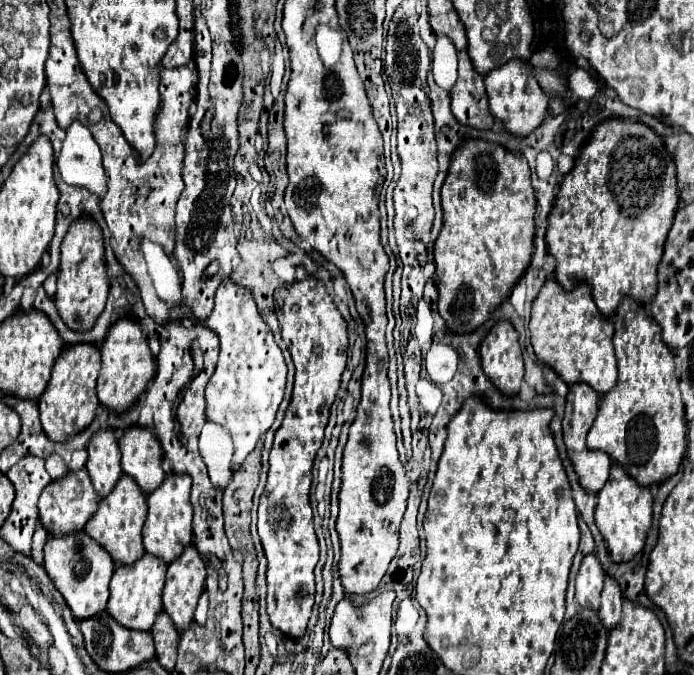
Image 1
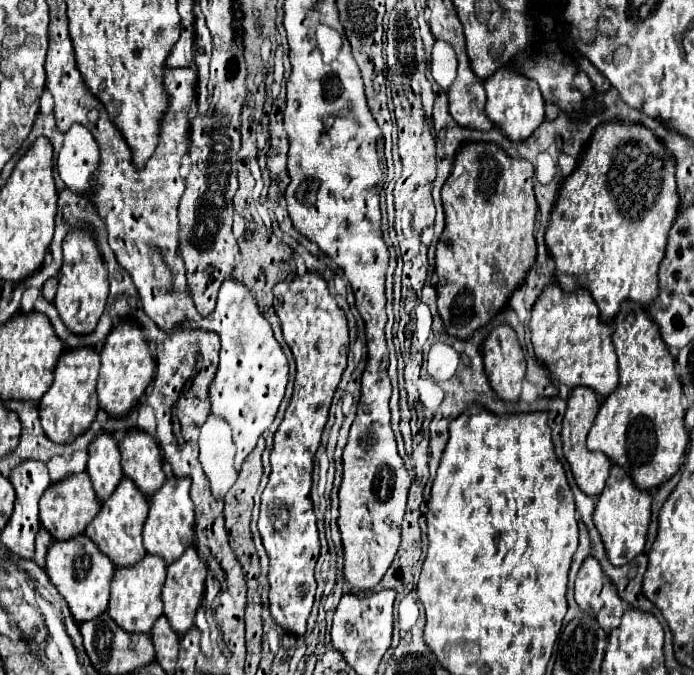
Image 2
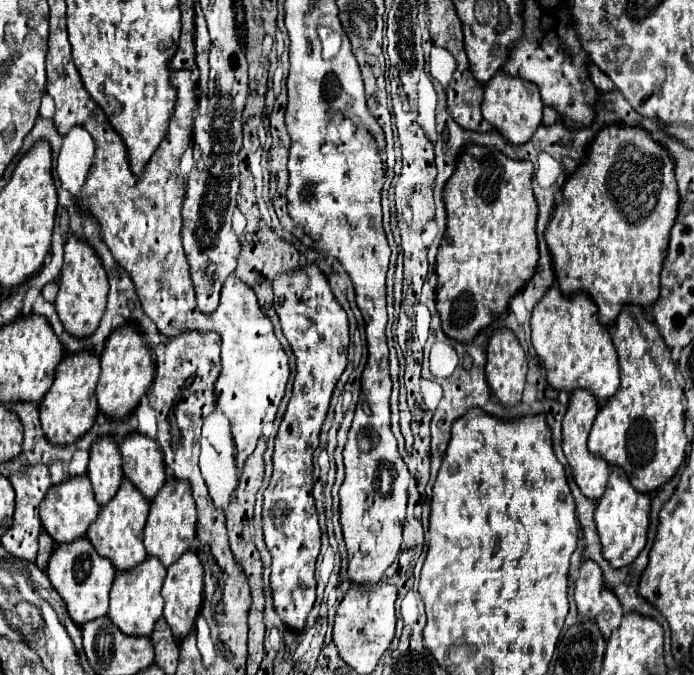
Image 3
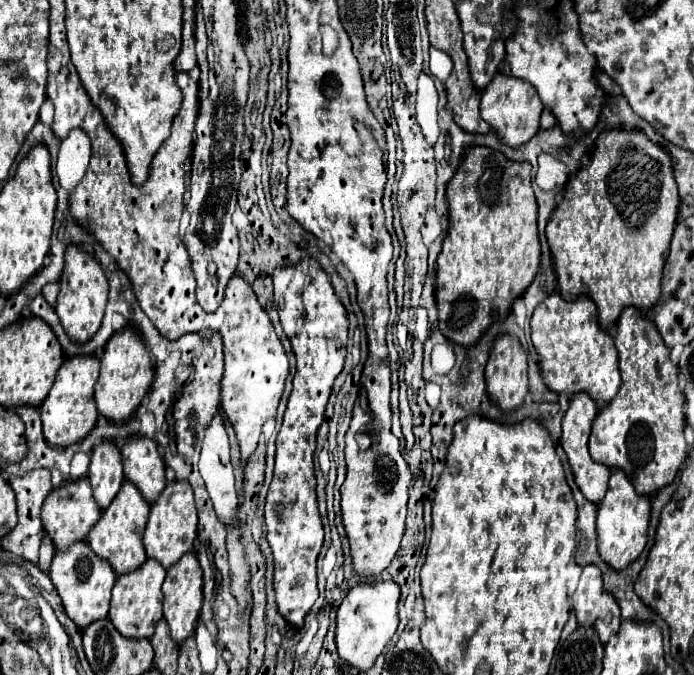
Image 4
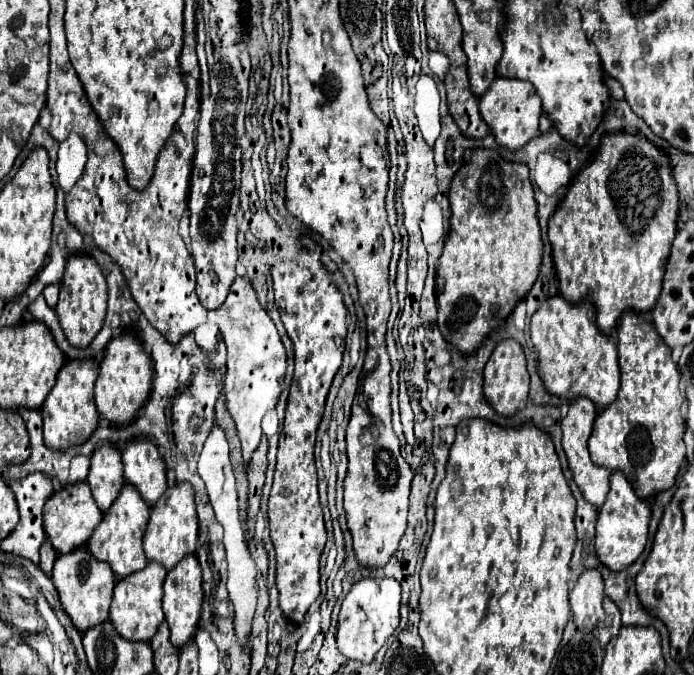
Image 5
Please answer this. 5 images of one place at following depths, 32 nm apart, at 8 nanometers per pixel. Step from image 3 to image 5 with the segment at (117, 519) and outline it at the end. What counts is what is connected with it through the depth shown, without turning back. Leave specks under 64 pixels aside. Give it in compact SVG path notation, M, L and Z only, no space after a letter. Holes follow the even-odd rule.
M126 482L124 488L120 490L116 502L112 504L112 508L108 512L102 514L100 524L94 528L94 532L88 540L90 552L98 560L108 562L112 572L116 572L118 580L140 570L144 566L144 562L148 562L146 554L142 550L142 534L144 534L144 528L148 524L148 512L150 512L150 506L142 500L140 492L132 484Z

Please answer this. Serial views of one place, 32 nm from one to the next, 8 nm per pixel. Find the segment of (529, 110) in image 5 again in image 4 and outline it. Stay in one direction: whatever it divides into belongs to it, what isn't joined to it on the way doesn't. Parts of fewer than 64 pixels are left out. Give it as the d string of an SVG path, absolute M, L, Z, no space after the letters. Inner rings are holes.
M498 72L482 92L482 104L480 104L482 118L492 126L496 134L500 134L500 140L512 148L526 144L538 132L542 110L544 106L540 102L536 88L530 82L520 78L504 76Z

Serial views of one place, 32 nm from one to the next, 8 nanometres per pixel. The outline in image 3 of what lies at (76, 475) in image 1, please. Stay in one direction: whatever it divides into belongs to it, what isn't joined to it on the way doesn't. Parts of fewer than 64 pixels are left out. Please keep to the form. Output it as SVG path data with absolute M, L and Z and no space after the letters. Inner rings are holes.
M86 474L82 476L72 476L66 482L52 486L42 504L40 504L40 518L42 518L42 526L44 530L54 538L54 542L64 544L64 542L72 542L72 538L80 538L86 534L88 524L92 524L92 520L96 520L100 512L100 504L94 500L94 492L92 492L92 484L88 480Z

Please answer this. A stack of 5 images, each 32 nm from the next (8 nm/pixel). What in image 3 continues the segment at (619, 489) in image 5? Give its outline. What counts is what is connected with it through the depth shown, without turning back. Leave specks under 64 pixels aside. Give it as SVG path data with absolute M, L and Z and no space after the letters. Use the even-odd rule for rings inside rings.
M614 466L610 472L610 478L608 478L608 484L606 484L606 492L596 506L594 522L596 522L598 534L600 534L604 558L614 568L628 566L636 560L636 556L646 546L646 532L648 532L648 524L650 524L650 496L634 490L626 472L622 468Z

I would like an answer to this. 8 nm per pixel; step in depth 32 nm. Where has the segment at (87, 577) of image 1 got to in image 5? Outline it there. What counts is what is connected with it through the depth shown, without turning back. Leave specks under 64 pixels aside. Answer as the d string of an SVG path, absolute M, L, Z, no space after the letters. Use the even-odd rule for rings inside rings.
M86 546L74 548L68 554L58 554L54 560L54 586L60 594L62 608L72 618L74 626L80 632L108 618L114 584L116 584L116 576L112 568L106 562L96 560Z

